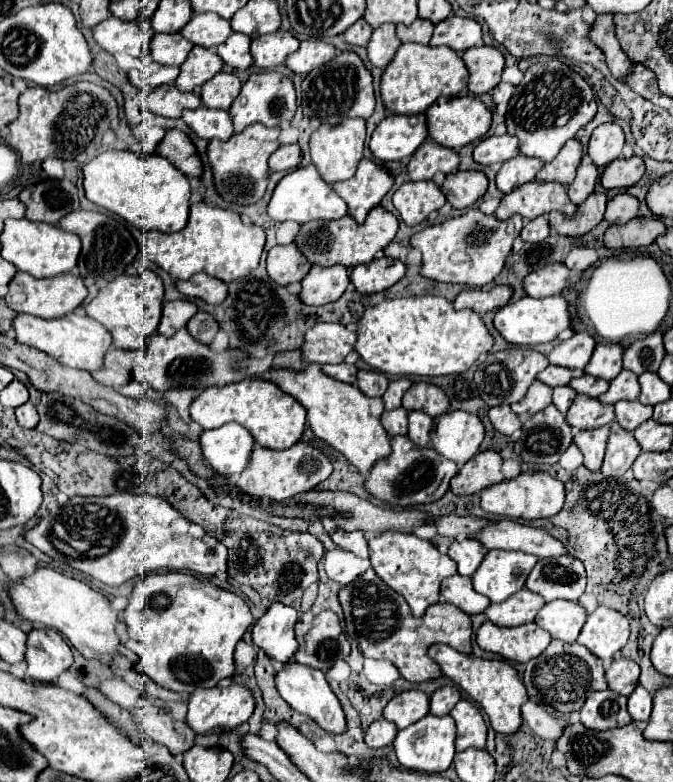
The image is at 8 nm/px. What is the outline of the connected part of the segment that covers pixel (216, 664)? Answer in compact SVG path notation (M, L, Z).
M167 572L167 574L151 574L145 580L137 582L129 604L123 612L123 622L127 624L127 642L123 644L137 656L135 672L147 674L155 684L173 690L173 692L193 692L195 686L213 688L221 678L233 676L233 650L237 642L243 638L245 630L253 624L253 616L249 612L247 602L235 592L213 586L211 582L197 580L191 574L183 572Z

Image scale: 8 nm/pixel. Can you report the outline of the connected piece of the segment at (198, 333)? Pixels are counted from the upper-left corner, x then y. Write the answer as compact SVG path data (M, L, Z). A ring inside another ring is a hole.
M197 312L197 314L189 320L187 328L191 330L191 334L193 334L197 340L209 344L209 342L213 342L215 334L219 332L221 324L213 318L213 314L209 314L209 312Z

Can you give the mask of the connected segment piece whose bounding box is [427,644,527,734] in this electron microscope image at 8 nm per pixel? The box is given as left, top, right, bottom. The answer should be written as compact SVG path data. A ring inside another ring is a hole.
M433 644L433 646L429 646L427 654L429 654L429 658L433 658L439 664L441 672L447 678L451 678L477 704L481 704L481 708L487 712L491 728L495 732L511 734L521 726L521 704L527 702L527 692L517 676L517 670L511 664L507 664L505 660L487 660L487 658L479 658L475 654L461 654L447 644Z

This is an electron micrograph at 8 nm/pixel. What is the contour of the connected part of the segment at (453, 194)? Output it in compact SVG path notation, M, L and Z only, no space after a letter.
M455 172L449 174L441 190L453 208L469 208L487 192L487 176L483 172Z

